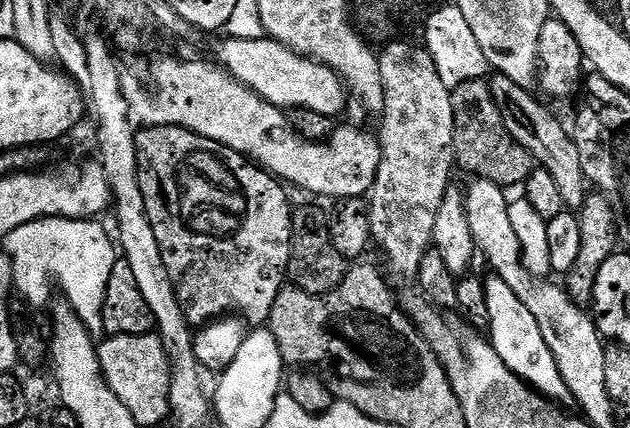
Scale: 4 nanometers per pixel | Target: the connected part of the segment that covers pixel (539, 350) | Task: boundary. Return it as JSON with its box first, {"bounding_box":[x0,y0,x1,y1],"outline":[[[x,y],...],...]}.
{"bounding_box":[485,274,572,406],"outline":[[[491,274],[485,280],[485,305],[489,308],[489,339],[497,350],[501,362],[509,370],[530,384],[540,396],[559,406],[572,403],[569,386],[565,386],[565,378],[561,378],[561,370],[557,370],[557,362],[553,358],[553,350],[545,346],[545,338],[541,338],[541,326],[537,326],[535,316],[529,314],[527,307],[505,286],[498,276]]]}

